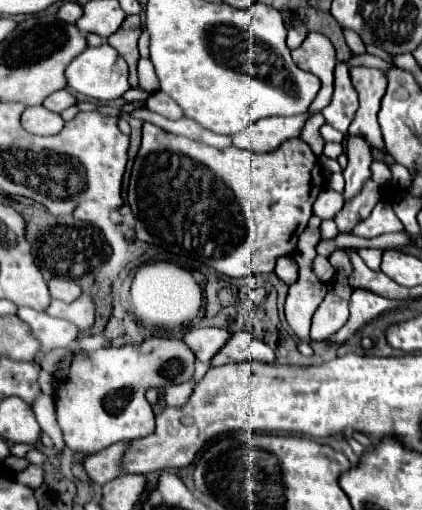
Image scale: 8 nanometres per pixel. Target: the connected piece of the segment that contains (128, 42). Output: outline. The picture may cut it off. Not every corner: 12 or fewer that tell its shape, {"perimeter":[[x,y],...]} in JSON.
{"perimeter":[[126,16],[108,44],[126,60],[132,88],[138,86],[140,18]]}

